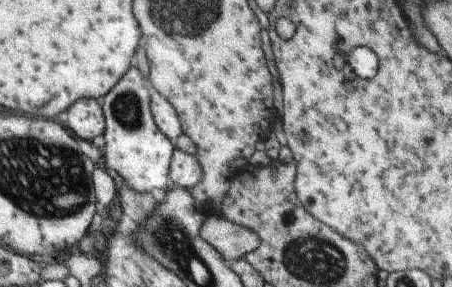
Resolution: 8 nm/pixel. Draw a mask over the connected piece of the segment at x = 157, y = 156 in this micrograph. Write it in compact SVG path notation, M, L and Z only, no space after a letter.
M129 66L129 69L118 79L118 82L102 95L102 112L105 122L102 138L104 145L100 150L101 164L106 169L112 169L118 173L124 182L133 190L139 193L149 193L150 190L166 190L166 178L174 142L166 138L154 124L153 116L149 109L150 96L149 81L136 69Z

